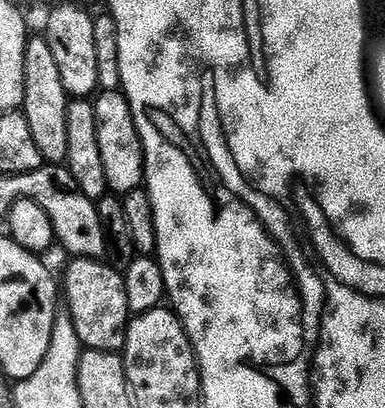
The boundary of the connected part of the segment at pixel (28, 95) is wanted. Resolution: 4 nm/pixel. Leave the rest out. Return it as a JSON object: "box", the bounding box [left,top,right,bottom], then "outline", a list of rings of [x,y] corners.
{"box":[23,34,70,166],"outline":[[[41,34],[29,37],[25,51],[25,102],[23,115],[35,134],[35,142],[50,165],[57,166],[67,158],[67,110],[70,95],[63,86],[63,77],[59,74],[59,62],[55,60],[52,46]]]}

